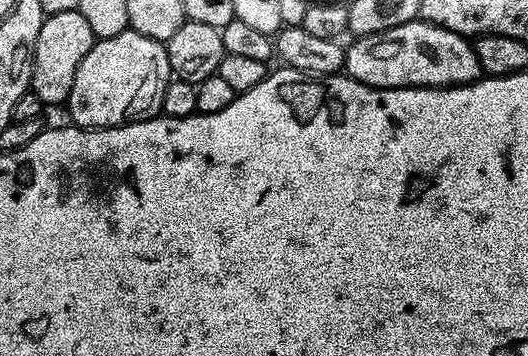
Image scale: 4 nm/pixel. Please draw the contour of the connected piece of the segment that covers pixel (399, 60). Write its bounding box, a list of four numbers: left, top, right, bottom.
[344,20,481,90]

